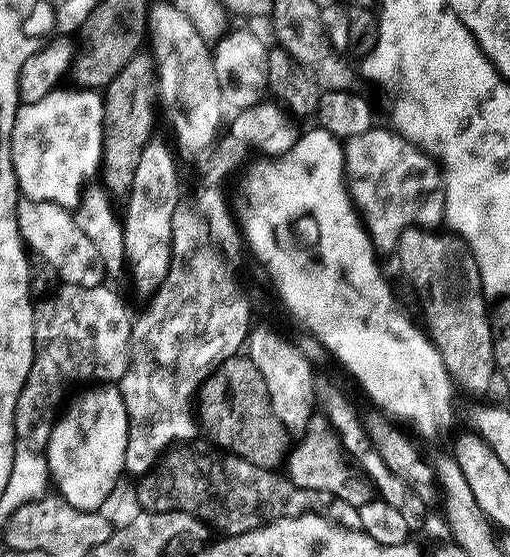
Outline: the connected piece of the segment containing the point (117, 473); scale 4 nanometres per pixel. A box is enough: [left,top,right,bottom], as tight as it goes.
[46,386,129,509]

